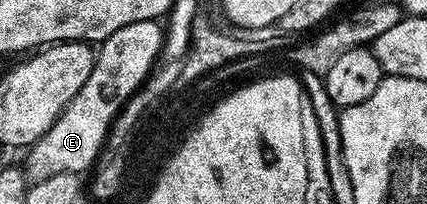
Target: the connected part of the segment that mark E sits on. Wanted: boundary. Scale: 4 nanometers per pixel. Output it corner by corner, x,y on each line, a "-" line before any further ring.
141,20
137,24
125,24
125,28
117,28
113,36
109,36
98,47
95,67
85,80
81,92
61,112
61,116
26,151
27,166
25,173
31,182
49,180
49,176
57,176
57,172
69,172
82,175
83,170
90,171
94,167
99,151
104,149
107,129
115,117
120,117
123,105
135,95
147,80
152,66
156,65
159,51
163,48
165,30
158,21

